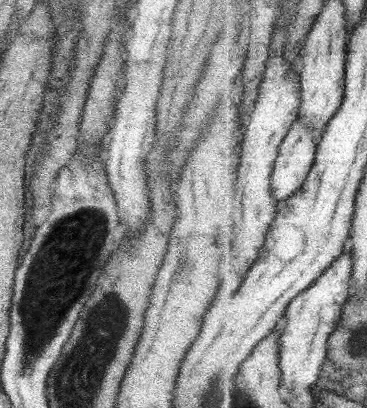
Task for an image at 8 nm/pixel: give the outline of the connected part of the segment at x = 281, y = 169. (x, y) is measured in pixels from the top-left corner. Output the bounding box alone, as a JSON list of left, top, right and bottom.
[271,118,318,203]

